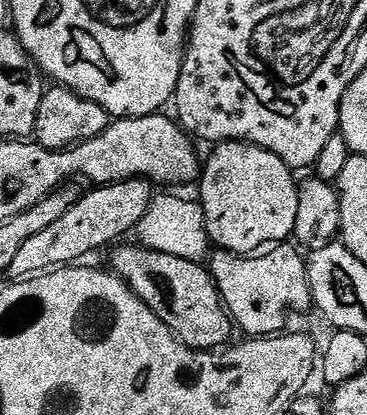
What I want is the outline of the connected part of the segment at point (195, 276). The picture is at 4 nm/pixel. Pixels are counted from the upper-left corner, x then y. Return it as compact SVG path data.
M123 243L109 253L113 275L136 298L143 300L190 346L214 346L226 336L228 321L216 294L210 288L210 270L199 262L188 262L172 254L160 254L137 243Z

